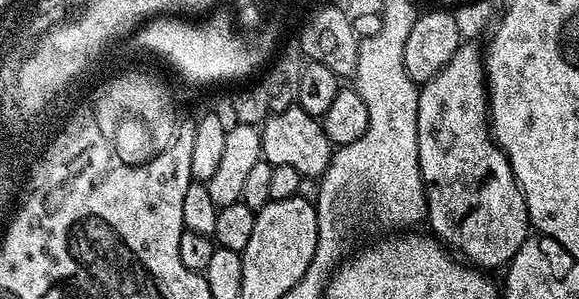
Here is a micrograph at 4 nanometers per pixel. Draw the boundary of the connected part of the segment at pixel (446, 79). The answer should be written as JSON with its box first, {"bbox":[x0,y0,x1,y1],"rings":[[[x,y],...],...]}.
{"bbox":[419,45,531,269],"rings":[[[468,45],[458,47],[457,52],[451,57],[451,61],[447,61],[447,65],[443,65],[443,69],[439,69],[439,73],[435,73],[435,77],[428,79],[426,83],[420,84],[419,87],[419,169],[421,170],[421,180],[425,186],[425,214],[427,216],[428,230],[446,248],[452,249],[462,260],[468,261],[472,266],[478,269],[490,269],[489,267],[504,268],[515,257],[515,253],[519,253],[519,249],[523,245],[523,241],[528,239],[531,234],[531,224],[529,214],[527,213],[527,205],[523,193],[519,189],[519,185],[513,176],[507,157],[501,152],[500,147],[493,142],[493,136],[490,132],[487,122],[487,88],[485,85],[485,68],[483,66],[483,55],[480,50],[477,51]]]}

